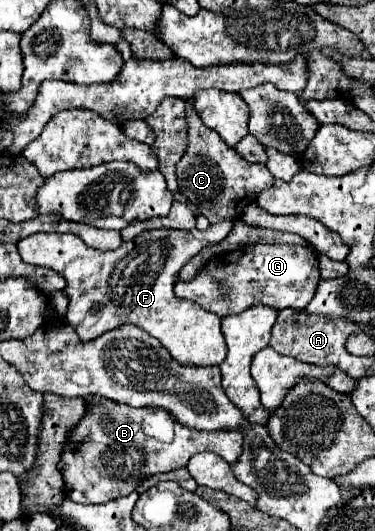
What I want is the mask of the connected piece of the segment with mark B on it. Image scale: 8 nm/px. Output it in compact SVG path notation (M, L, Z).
M107 402L99 410L85 414L71 442L61 452L67 474L63 474L67 496L81 504L105 504L119 496L133 492L143 480L159 472L185 468L189 458L199 452L213 452L225 462L235 464L241 456L243 432L199 432L181 426L167 410L161 408L133 408L127 404Z

